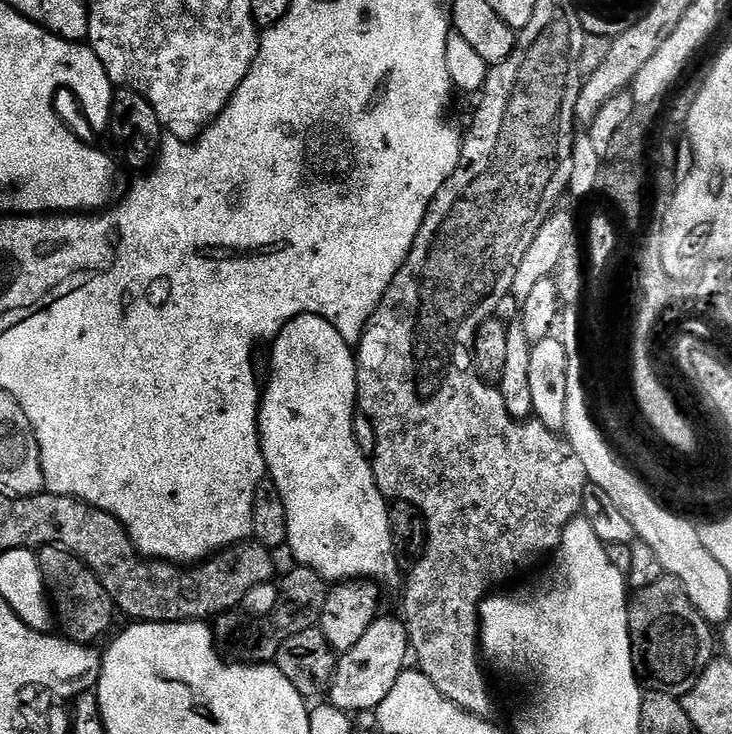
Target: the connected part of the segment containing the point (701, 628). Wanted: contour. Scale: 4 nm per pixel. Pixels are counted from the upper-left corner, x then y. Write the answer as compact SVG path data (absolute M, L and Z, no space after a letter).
M666 574L661 580L654 582L654 586L641 588L631 597L628 605L628 629L632 639L632 659L636 662L637 677L653 692L665 692L677 698L684 697L696 685L708 663L714 659L713 625L709 624L706 618L702 618L702 614L698 614L694 602L690 602L686 590L674 576Z

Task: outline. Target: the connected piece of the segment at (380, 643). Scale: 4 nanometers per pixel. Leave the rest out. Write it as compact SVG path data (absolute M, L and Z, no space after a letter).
M378 618L362 634L358 646L354 650L343 653L337 659L336 673L332 676L332 684L328 687L326 696L332 707L355 714L355 712L371 713L394 690L394 682L406 671L410 660L410 645L408 631L404 628L403 619L384 620Z

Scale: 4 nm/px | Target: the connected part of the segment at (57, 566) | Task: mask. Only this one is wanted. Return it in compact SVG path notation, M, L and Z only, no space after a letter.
M44 546L39 549L38 555L44 587L54 605L58 624L60 620L64 627L63 635L75 644L95 645L95 640L107 634L112 619L117 619L118 616L110 594L106 594L102 582L98 582L96 575L73 552L55 546Z

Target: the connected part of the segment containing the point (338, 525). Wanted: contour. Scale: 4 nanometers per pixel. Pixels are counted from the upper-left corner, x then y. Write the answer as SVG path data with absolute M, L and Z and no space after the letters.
M296 316L288 323L279 336L275 337L272 348L272 377L268 380L260 402L260 445L264 451L264 466L267 475L276 483L278 494L286 506L286 522L288 523L287 547L292 548L292 556L297 565L314 570L326 582L343 582L346 580L371 580L387 586L396 580L398 561L396 552L392 549L392 531L390 530L389 501L380 492L378 482L374 478L372 461L364 456L355 441L355 426L353 420L358 416L356 403L356 353L353 345L346 343L342 334L334 330L334 326L321 316Z

